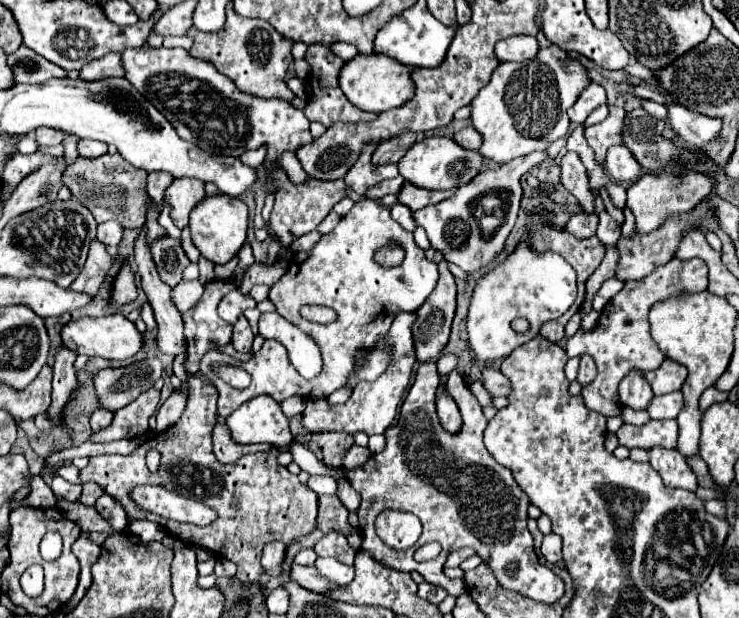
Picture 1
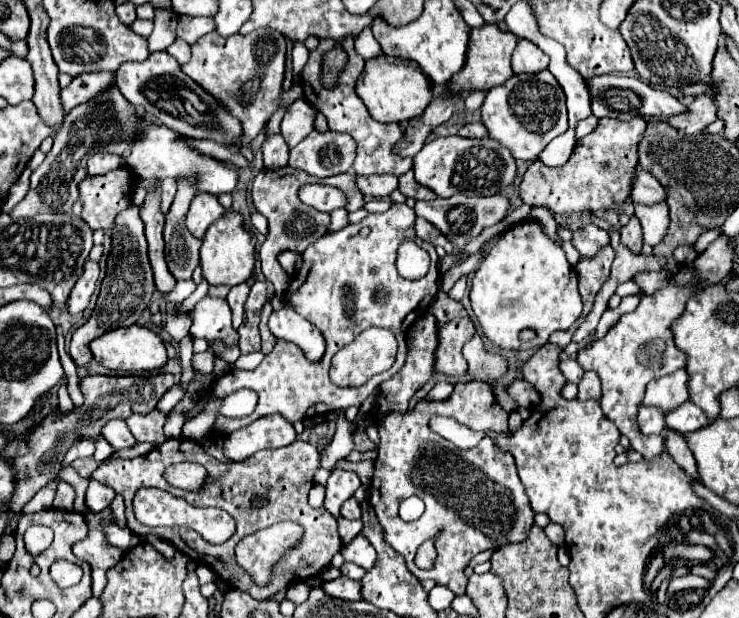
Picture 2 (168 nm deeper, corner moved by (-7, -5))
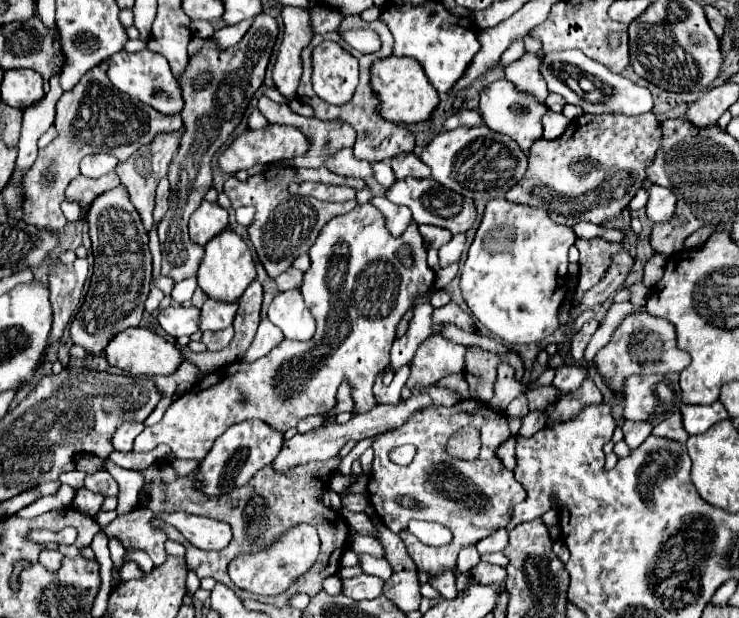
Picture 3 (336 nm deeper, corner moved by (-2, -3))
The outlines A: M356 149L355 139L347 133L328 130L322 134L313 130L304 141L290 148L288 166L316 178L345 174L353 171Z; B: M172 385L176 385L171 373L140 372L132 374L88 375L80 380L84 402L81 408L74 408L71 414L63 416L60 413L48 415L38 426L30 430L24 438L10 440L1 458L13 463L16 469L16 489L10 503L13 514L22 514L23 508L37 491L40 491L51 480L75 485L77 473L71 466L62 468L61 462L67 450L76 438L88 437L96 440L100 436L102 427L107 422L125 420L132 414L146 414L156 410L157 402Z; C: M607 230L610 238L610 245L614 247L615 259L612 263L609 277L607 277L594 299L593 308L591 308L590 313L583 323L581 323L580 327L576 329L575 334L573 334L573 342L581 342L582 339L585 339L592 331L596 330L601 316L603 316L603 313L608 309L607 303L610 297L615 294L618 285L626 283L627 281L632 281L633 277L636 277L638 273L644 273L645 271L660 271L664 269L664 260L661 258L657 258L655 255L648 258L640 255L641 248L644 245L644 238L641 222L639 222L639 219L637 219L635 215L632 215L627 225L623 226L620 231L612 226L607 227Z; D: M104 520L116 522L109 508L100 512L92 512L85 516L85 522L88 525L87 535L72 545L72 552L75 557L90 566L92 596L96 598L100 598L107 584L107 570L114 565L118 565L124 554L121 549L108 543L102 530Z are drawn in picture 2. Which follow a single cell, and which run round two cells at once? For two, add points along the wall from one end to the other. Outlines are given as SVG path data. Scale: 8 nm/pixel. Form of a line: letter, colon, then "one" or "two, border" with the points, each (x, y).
A: one
B: one
C: two, border (620, 231), (620, 240), (639, 254)
D: one

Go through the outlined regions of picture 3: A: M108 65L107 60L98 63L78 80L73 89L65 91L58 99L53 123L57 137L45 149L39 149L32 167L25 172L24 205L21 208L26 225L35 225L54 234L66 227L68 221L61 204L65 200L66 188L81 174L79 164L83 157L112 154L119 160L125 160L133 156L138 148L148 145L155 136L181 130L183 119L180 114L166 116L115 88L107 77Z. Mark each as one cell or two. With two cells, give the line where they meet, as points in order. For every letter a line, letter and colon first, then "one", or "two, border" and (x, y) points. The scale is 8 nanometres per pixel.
A: one

